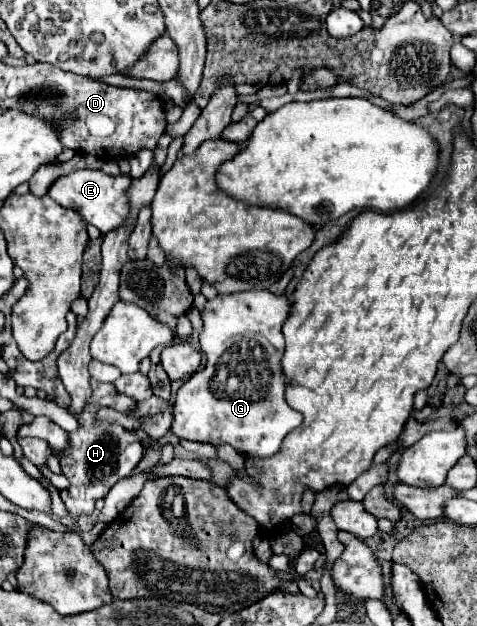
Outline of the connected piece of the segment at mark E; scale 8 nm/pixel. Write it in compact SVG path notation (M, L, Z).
M74 170L54 180L48 188L48 196L66 208L78 208L88 224L96 226L102 234L106 234L108 230L124 224L124 218L128 214L126 186L130 186L130 176L110 176L102 170Z

